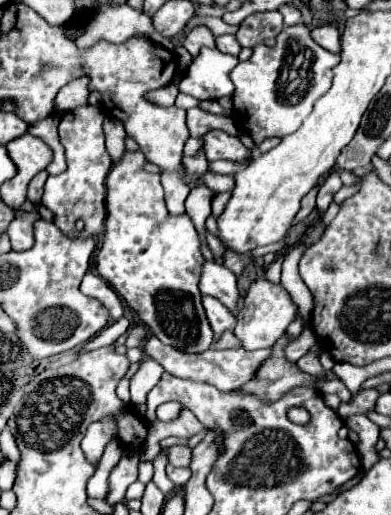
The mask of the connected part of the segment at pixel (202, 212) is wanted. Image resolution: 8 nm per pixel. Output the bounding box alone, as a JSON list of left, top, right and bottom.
[185,184,215,261]

